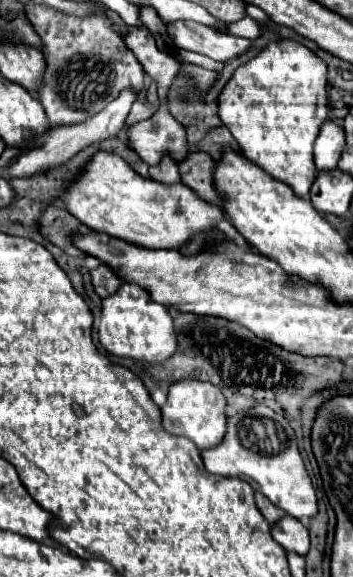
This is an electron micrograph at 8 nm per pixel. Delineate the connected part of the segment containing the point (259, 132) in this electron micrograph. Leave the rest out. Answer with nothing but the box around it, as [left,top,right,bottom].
[218,41,328,197]

